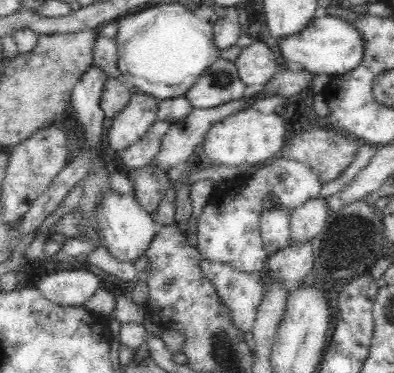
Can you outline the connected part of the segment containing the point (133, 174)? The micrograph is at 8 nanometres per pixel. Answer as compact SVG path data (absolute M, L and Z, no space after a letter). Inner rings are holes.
M152 163L145 165L143 169L127 169L125 171L133 182L133 194L150 213L159 207L159 200L163 192L173 183L167 177L167 173L154 171Z

